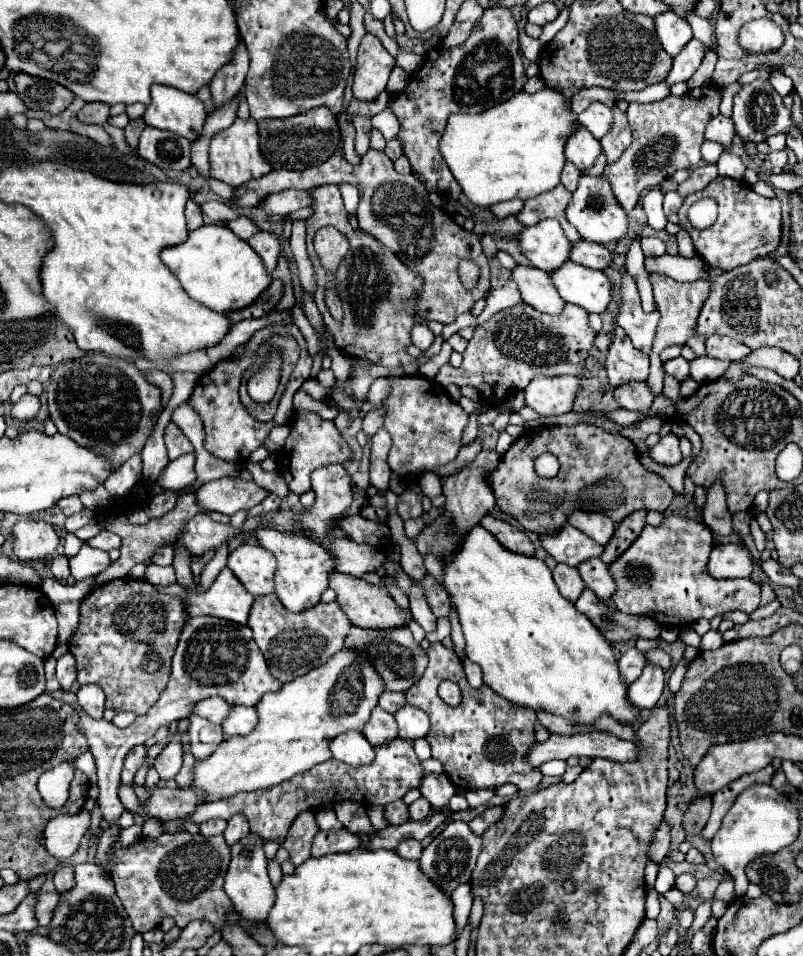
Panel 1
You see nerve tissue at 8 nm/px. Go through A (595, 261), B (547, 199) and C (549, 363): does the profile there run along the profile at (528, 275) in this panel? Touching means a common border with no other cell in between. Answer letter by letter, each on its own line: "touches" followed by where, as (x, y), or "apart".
A: apart
B: apart
C: touches (543, 311)

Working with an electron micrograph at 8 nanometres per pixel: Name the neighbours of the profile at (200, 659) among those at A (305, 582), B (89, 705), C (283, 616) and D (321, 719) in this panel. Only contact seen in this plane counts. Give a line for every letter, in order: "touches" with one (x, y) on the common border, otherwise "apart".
A: apart
B: touches (90, 716)
C: touches (262, 655)
D: touches (267, 694)

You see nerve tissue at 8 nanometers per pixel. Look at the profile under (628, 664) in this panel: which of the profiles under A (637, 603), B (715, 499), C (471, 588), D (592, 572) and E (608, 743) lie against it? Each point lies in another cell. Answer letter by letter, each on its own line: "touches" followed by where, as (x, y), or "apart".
A: apart
B: apart
C: touches (620, 676)
D: apart
E: apart

